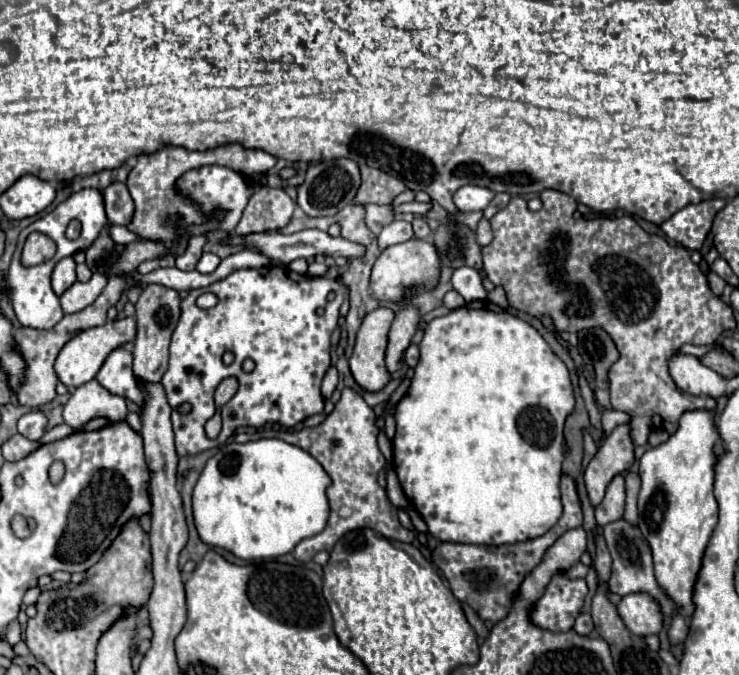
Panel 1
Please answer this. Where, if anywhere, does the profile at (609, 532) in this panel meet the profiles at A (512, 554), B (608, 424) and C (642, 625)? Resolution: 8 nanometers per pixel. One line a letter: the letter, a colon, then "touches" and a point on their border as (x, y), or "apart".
A: apart
B: apart
C: touches (651, 597)

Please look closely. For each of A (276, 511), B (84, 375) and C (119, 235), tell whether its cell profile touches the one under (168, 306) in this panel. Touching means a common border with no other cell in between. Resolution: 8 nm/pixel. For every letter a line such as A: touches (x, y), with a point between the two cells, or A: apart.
A: apart
B: touches (135, 330)
C: apart

